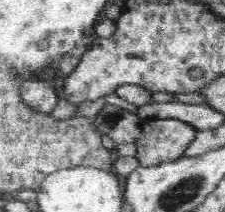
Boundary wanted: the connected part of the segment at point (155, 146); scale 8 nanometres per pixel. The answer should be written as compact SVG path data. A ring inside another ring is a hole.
M151 117L142 123L140 136L136 139L136 158L143 167L156 166L183 158L183 151L191 145L197 130L191 124L179 119L159 119Z

